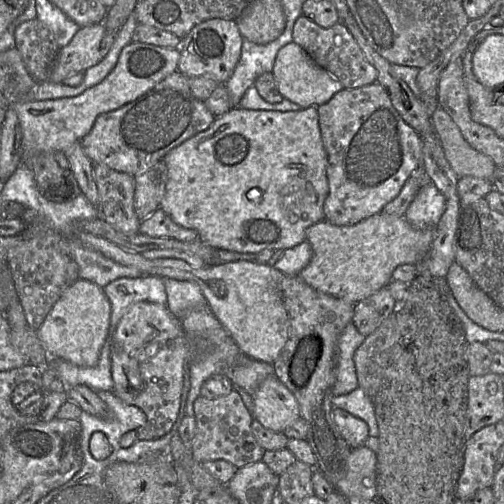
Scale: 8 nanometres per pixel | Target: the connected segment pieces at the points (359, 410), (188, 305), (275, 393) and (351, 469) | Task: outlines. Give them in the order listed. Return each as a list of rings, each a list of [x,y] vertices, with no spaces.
[[[360,386],[348,394],[333,395],[332,404],[365,421],[369,427],[369,436],[378,437],[373,400]]]
[[[163,278],[167,294],[167,307],[178,318],[190,310],[207,307],[207,301],[195,282]]]
[[[275,374],[265,378],[255,390],[252,414],[263,427],[275,432],[284,432],[301,417],[294,395]]]
[[[366,445],[351,449],[346,462],[346,473],[336,484],[336,491],[346,498],[376,500],[377,454]]]

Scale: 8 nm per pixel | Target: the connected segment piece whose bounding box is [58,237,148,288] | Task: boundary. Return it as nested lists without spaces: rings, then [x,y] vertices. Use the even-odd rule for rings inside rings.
[[[63,237],[58,241],[58,248],[77,264],[79,279],[88,280],[102,288],[118,278],[148,276],[135,268],[118,264],[100,252],[84,247],[77,239]]]

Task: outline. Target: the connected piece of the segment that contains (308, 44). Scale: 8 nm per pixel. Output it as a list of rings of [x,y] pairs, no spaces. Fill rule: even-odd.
[[[301,15],[294,23],[292,37],[292,42],[298,44],[319,67],[337,79],[344,88],[360,88],[377,81],[376,68],[368,62],[353,35],[342,22],[330,28],[322,28],[311,19]]]

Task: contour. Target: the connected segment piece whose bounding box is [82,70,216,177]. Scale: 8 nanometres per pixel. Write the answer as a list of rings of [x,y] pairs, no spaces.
[[[177,70],[137,100],[98,116],[91,131],[82,139],[82,147],[93,164],[103,164],[117,172],[137,177],[158,161],[163,160],[172,149],[207,130],[215,119],[216,117],[207,109],[204,101],[192,95],[190,78]]]

